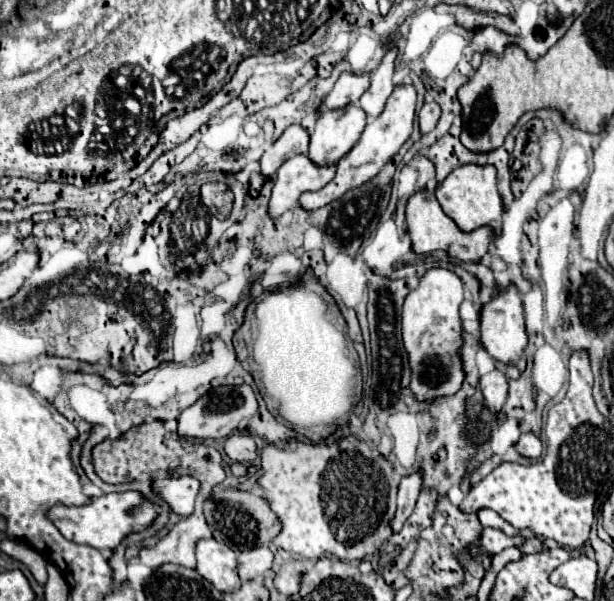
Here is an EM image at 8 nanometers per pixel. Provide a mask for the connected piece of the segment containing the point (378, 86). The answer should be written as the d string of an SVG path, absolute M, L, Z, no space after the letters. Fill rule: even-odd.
M391 46L389 52L385 54L383 62L379 64L377 70L371 72L371 86L363 94L359 106L369 114L369 116L379 116L387 98L393 92L393 74L395 74L395 58L397 58L397 46Z

